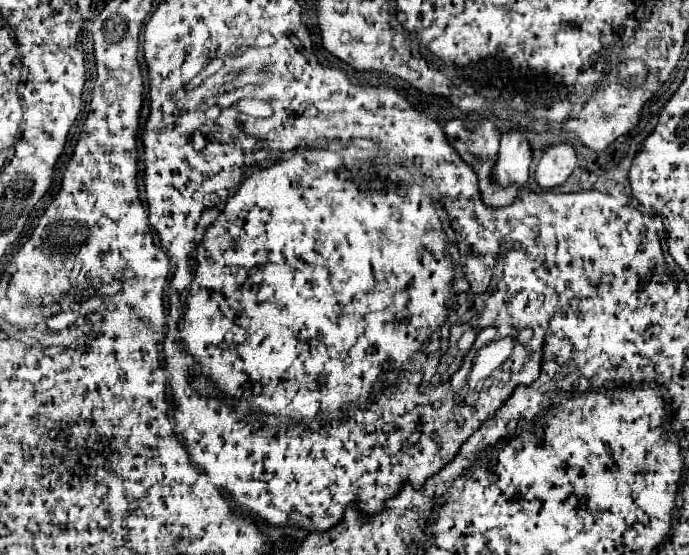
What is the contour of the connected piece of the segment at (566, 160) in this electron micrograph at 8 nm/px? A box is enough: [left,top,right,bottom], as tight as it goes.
[536,144,576,188]

